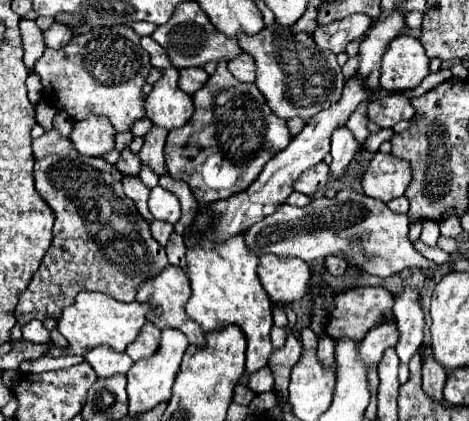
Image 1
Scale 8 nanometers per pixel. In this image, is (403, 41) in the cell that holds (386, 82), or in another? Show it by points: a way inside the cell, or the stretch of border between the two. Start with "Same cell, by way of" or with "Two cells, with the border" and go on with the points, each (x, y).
Same cell, by way of (387, 69)

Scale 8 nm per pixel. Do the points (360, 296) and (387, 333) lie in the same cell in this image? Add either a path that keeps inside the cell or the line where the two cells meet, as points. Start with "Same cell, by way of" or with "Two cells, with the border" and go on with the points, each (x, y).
Two cells, with the border (359, 343), (365, 338), (365, 335), (373, 327), (376, 327), (381, 323), (385, 323), (385, 321), (395, 320)

